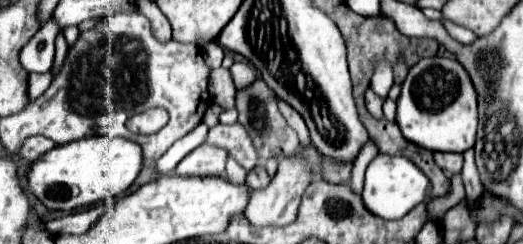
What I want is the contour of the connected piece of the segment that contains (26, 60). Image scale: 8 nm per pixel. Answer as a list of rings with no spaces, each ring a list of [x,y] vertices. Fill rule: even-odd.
[[[48,19],[48,23],[22,47],[20,63],[28,73],[46,73],[52,69],[56,35],[58,27],[52,19]]]

